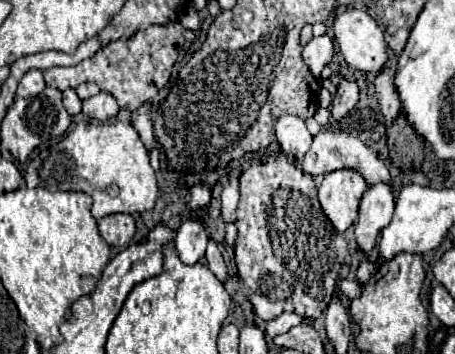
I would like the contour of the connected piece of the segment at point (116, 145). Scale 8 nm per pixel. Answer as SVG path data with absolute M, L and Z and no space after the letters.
M82 119L72 125L72 129L62 137L60 143L50 147L50 155L38 163L30 161L24 173L24 181L28 187L44 187L48 191L82 191L94 199L92 215L94 219L102 219L112 213L142 213L154 207L156 201L156 175L150 167L148 151L144 149L136 129L124 121L96 121Z

